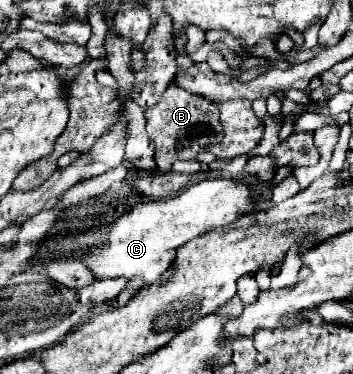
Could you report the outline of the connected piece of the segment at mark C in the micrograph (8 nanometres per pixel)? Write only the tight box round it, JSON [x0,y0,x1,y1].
[83,180,259,284]

